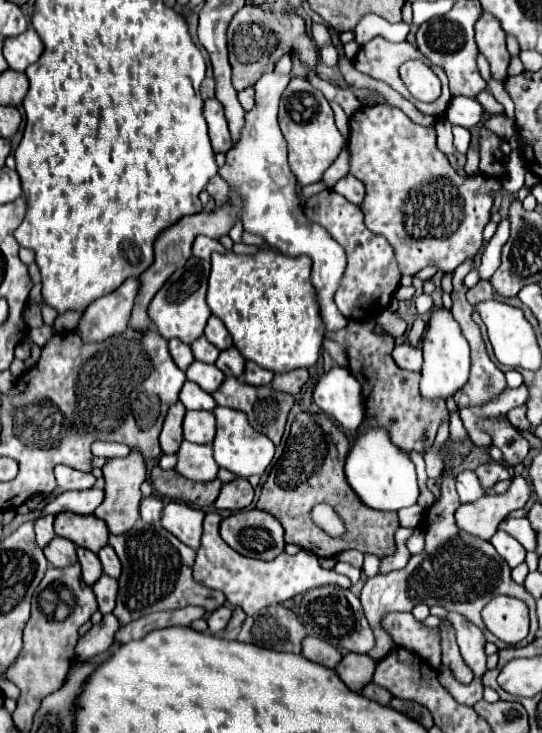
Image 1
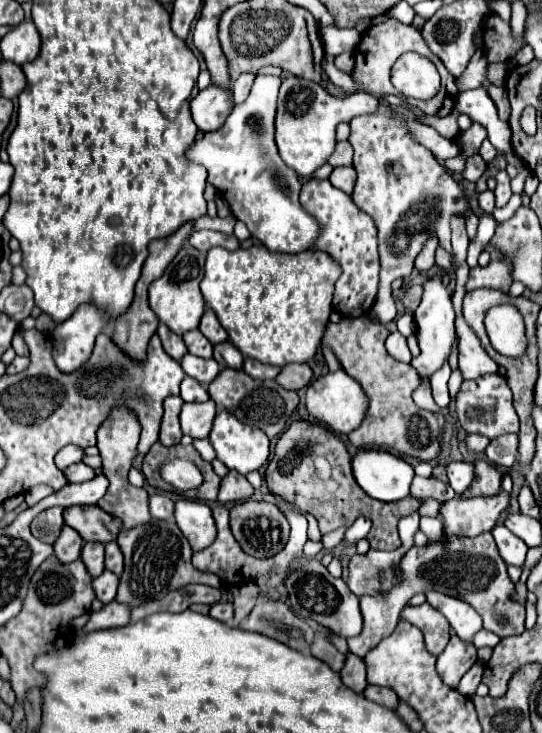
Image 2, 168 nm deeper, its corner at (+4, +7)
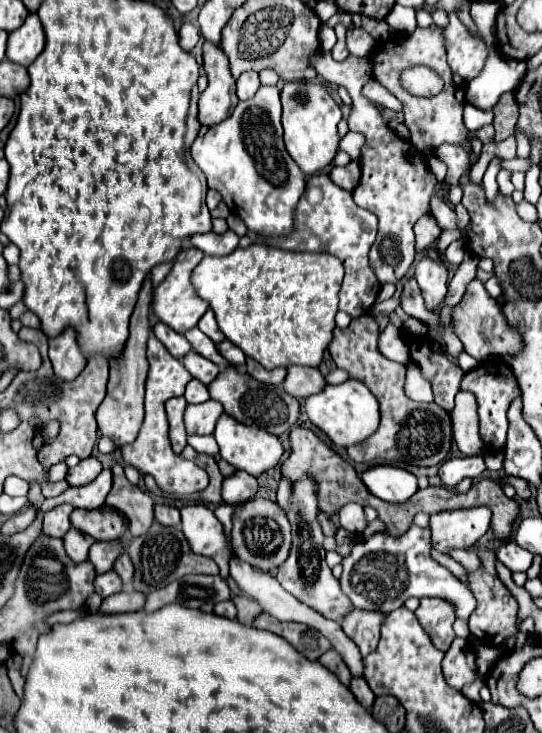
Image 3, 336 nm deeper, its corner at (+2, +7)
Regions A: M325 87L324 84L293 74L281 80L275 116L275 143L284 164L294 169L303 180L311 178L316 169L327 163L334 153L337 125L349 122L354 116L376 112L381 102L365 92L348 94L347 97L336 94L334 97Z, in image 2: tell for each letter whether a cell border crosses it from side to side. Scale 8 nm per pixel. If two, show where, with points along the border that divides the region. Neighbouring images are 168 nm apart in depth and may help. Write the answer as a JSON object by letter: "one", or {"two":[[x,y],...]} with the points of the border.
{"A":"one"}

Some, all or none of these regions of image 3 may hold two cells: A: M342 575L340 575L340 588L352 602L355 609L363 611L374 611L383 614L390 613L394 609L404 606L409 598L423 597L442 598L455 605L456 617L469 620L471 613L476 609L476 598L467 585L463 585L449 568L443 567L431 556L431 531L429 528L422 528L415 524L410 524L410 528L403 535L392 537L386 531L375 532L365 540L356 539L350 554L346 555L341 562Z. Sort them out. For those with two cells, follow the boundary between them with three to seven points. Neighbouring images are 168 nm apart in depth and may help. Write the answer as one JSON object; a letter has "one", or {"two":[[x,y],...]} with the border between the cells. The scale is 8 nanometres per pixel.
{"A":"one"}

